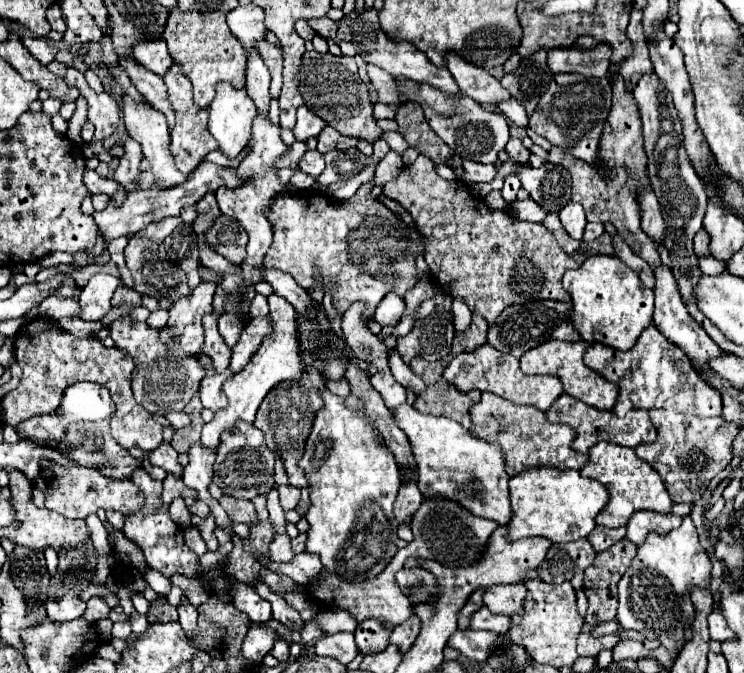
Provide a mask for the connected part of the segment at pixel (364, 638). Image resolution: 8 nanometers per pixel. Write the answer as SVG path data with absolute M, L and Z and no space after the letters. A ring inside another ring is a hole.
M364 620L358 624L354 636L360 654L374 654L388 646L390 626L382 626L378 620Z

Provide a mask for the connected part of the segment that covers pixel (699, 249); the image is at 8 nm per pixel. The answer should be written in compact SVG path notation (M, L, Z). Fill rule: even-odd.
M700 230L696 236L694 236L694 252L698 258L706 258L706 256L712 256L710 248L708 248L708 234L704 230Z

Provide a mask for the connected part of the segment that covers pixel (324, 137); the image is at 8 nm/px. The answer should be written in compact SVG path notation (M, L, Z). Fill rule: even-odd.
M326 126L322 132L320 132L320 136L318 136L318 146L316 146L316 150L320 152L320 154L326 154L326 152L330 152L330 150L348 150L348 148L352 148L352 146L356 146L358 144L358 138L352 138L352 136L342 136L336 128L332 128L332 126Z

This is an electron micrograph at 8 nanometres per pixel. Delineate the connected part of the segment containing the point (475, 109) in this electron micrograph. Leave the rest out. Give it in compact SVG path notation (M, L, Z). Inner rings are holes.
M464 98L464 112L460 116L452 116L452 120L440 120L440 116L426 116L428 124L434 132L460 156L466 160L494 164L498 160L498 152L502 152L510 140L510 128L502 112L484 108L476 104L472 98Z

